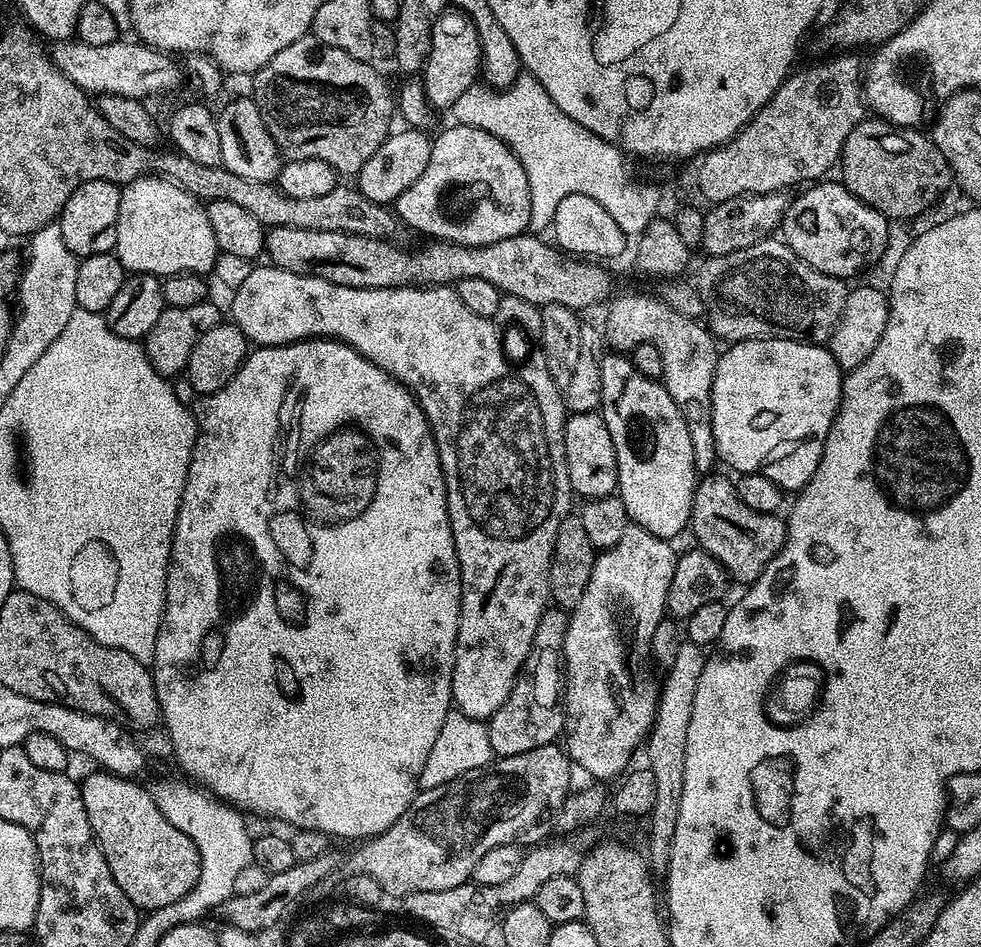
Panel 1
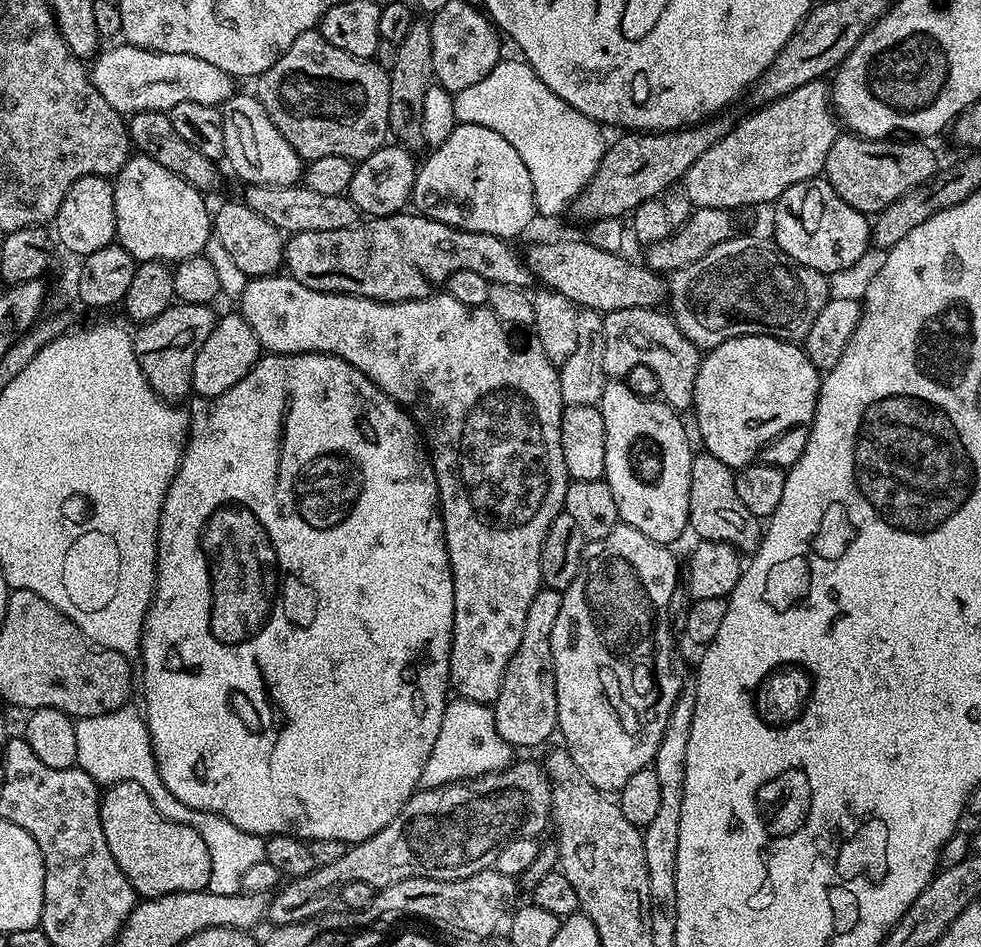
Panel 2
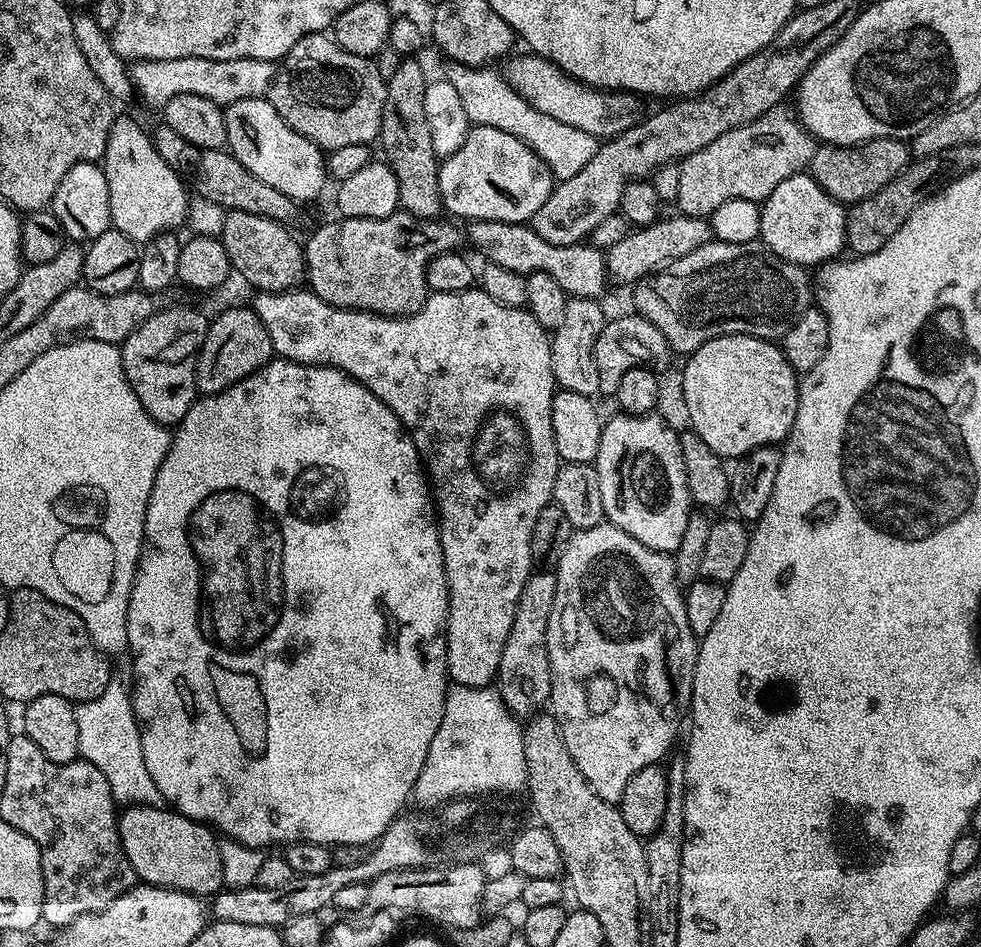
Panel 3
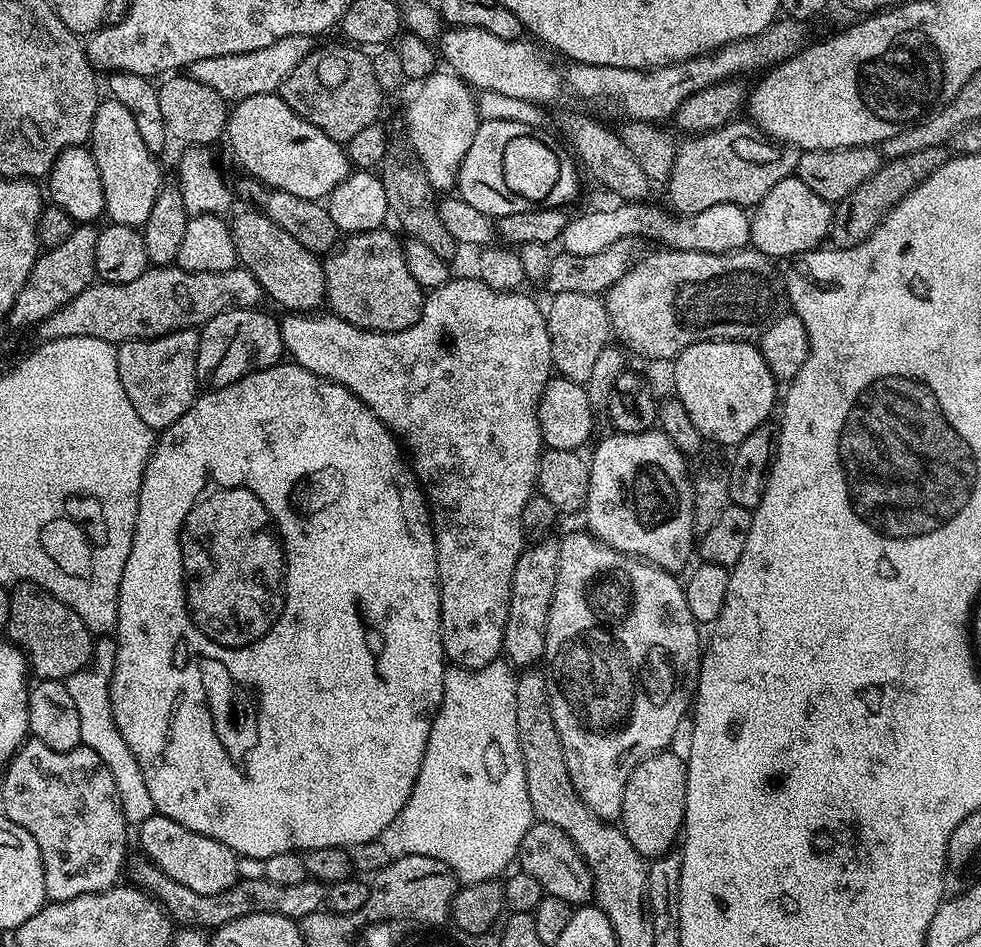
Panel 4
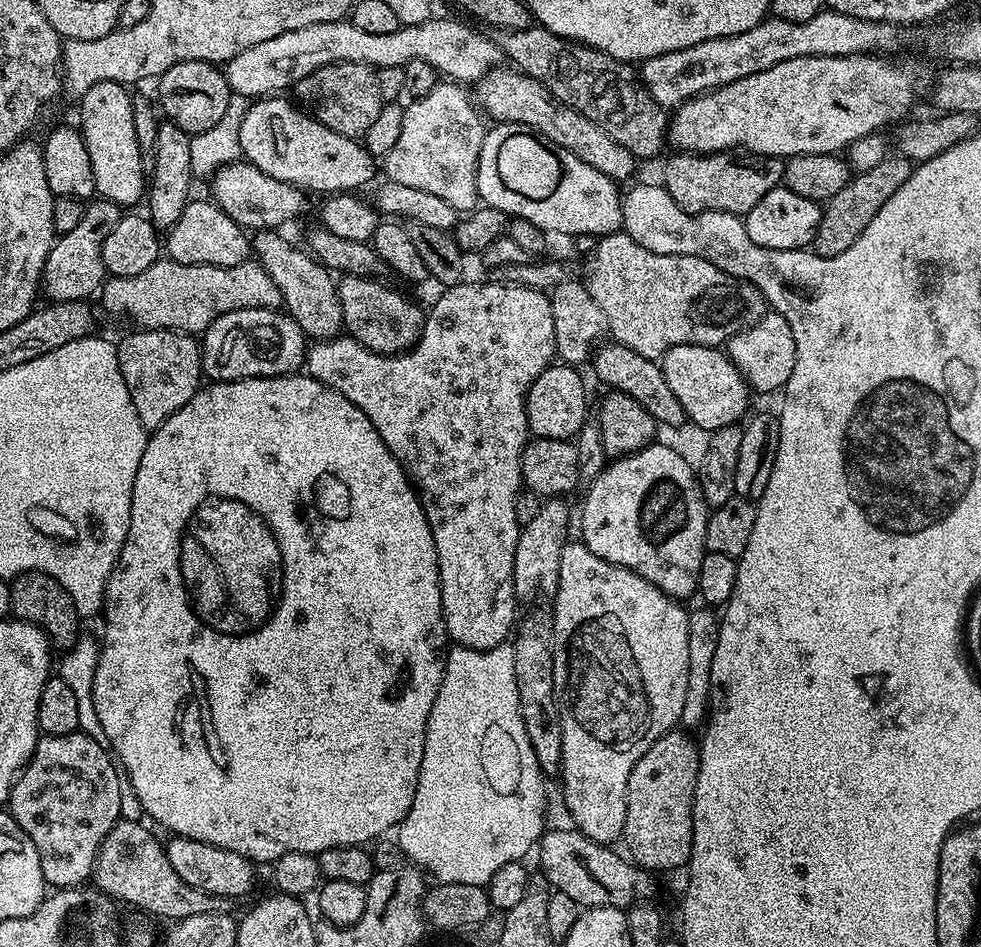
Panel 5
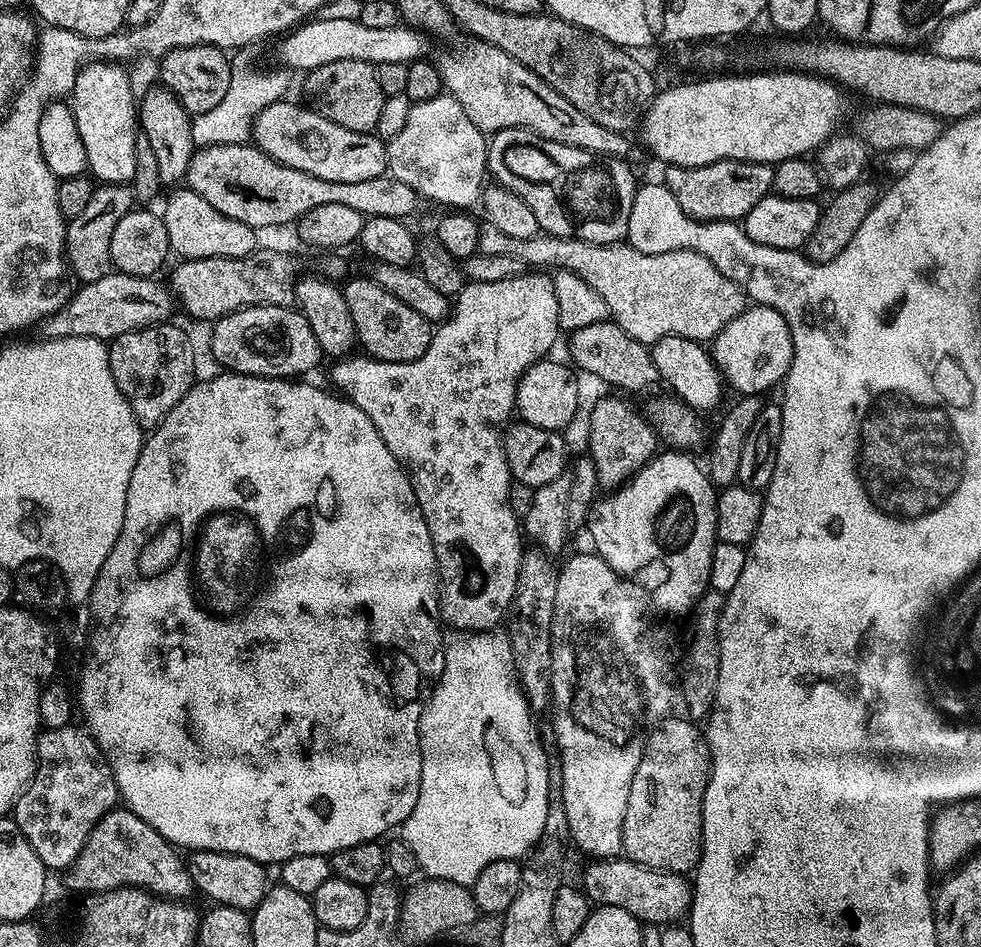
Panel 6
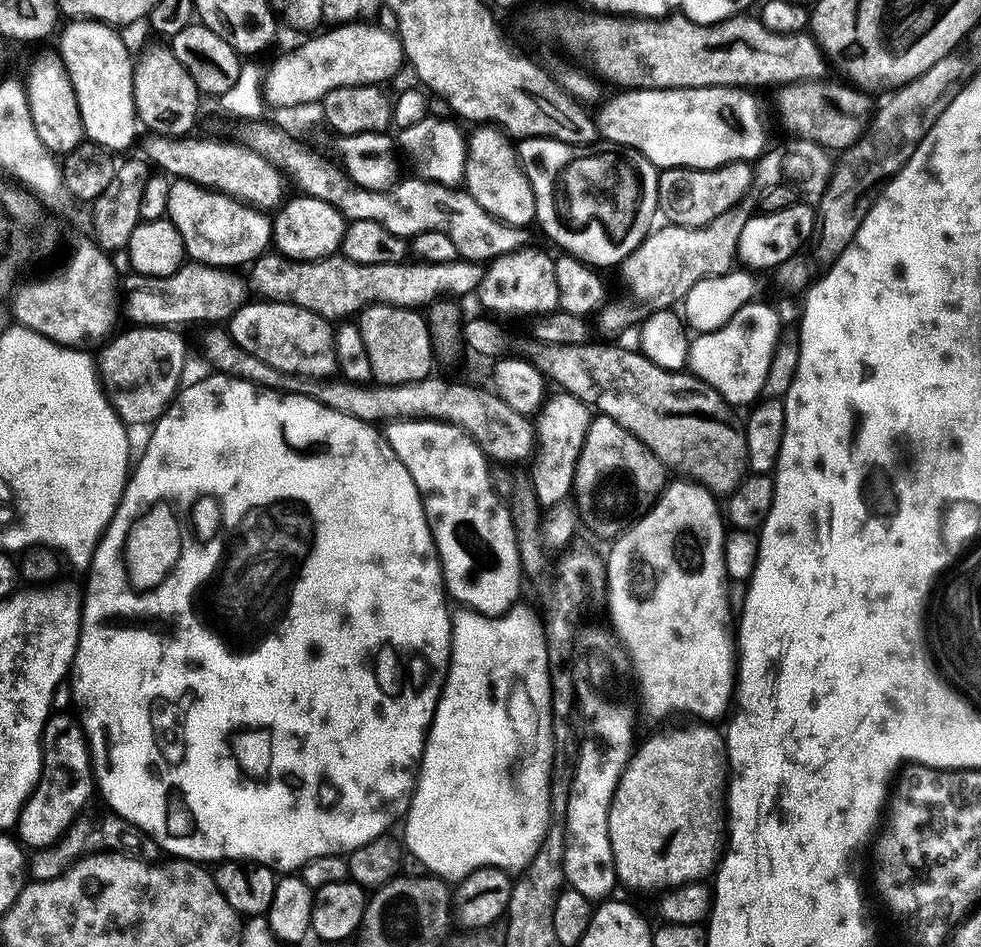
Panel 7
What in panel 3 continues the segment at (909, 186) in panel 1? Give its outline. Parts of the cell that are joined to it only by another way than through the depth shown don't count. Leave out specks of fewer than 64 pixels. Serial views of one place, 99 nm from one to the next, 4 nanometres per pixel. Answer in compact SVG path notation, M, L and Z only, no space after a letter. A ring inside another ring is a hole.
M866 140L862 144L821 143L812 156L810 175L830 198L845 206L878 194L892 180L897 180L910 163L910 148L902 140Z

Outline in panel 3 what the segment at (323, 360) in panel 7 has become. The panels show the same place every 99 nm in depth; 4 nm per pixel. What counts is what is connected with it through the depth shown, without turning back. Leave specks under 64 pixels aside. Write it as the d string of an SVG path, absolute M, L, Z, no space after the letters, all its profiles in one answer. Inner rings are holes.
M248 306L228 308L221 316L211 317L206 338L200 343L200 352L196 356L197 389L204 394L226 390L231 384L257 372L273 356L270 334L266 334L266 326L262 326L258 314Z

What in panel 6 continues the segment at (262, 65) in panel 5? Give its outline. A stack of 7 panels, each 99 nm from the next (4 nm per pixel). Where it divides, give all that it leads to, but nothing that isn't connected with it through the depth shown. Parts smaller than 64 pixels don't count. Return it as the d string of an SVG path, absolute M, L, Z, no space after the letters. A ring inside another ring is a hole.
M312 18L295 27L286 37L288 38L280 48L281 56L290 67L304 68L303 70L311 70L318 66L326 66L330 62L342 62L343 60L361 60L374 65L382 62L402 62L409 65L413 60L419 60L425 55L422 40L424 38L421 33L411 26L405 26L403 23L394 26L362 26L359 19L351 21L343 18L324 21L319 18Z

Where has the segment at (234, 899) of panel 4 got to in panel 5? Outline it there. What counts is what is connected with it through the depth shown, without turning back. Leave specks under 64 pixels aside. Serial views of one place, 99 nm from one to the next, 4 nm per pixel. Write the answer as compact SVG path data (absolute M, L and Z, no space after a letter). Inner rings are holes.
M117 820L96 855L96 865L91 874L95 887L112 897L113 901L125 900L152 916L161 916L167 922L185 920L193 914L228 912L230 906L225 897L206 894L178 878L174 866L170 866L165 845L162 840L160 844L159 838L147 826L140 820Z

